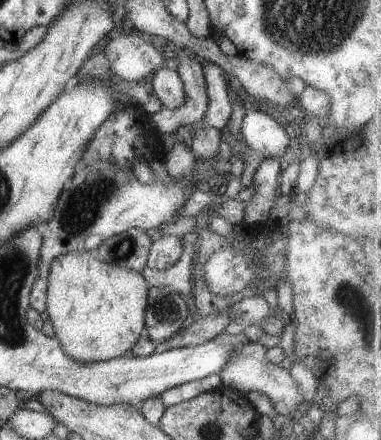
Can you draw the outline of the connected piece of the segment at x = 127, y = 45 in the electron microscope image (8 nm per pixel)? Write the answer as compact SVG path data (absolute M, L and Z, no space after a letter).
M119 31L114 34L104 55L117 77L140 84L146 83L159 68L169 65L163 62L148 38L135 31Z

